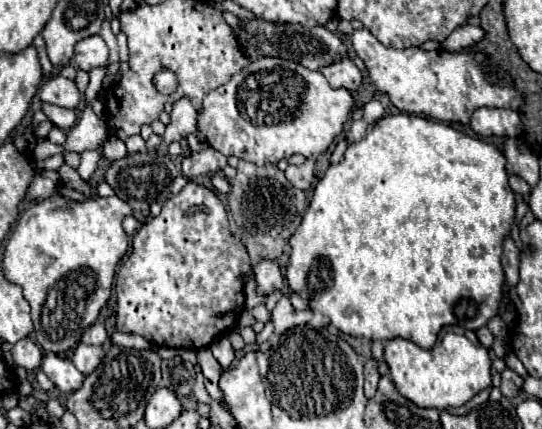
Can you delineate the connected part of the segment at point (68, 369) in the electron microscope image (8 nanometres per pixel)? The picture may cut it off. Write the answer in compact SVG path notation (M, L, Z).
M46 354L40 366L46 376L54 382L60 392L74 392L82 386L84 374L68 358L58 358L56 354Z

